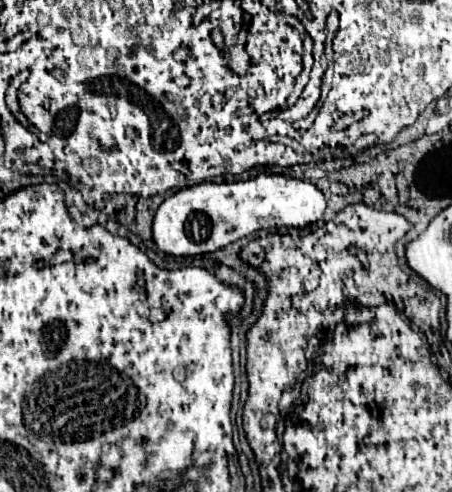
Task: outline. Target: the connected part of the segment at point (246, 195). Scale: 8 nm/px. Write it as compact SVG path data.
M259 174L245 182L201 182L165 198L153 218L153 240L171 256L197 256L225 248L227 244L263 228L307 228L323 218L325 198L313 184L285 178L283 174Z

